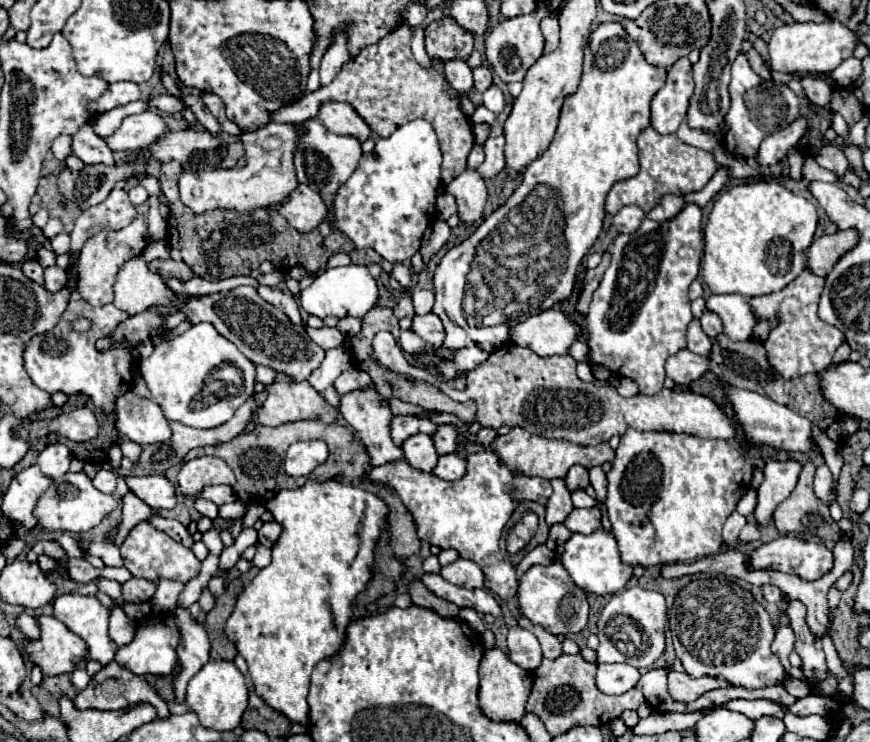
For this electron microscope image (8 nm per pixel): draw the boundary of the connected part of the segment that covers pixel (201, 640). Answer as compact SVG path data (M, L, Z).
M183 606L175 608L175 624L181 630L181 640L175 648L177 660L181 666L181 672L175 678L173 690L177 696L177 702L181 704L185 700L185 688L187 682L209 662L209 638L203 626L191 616L191 612Z

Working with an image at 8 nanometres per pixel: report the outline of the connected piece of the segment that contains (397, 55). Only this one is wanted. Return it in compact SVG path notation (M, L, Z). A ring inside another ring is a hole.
M401 26L387 34L373 46L361 50L355 60L349 60L337 78L329 86L321 86L317 92L305 94L299 102L285 106L271 114L271 122L301 124L319 114L323 102L347 102L367 122L367 126L381 138L389 138L399 126L423 118L431 122L437 132L439 148L443 156L441 182L447 186L467 168L467 154L471 152L475 138L469 118L461 112L459 102L453 98L453 90L437 70L421 68L411 54L411 28Z

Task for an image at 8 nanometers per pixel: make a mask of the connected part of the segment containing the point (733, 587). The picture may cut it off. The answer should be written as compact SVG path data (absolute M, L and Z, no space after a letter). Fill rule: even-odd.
M701 578L689 582L675 596L669 624L677 658L691 678L723 678L733 686L749 690L783 684L787 678L785 668L769 648L775 636L769 614L751 596L751 592L731 580Z

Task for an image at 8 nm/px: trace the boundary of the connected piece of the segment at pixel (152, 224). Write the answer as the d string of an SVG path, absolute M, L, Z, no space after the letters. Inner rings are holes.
M155 196L149 198L149 218L147 218L147 224L149 224L149 234L155 240L163 240L165 238L167 222L159 214L159 200Z

